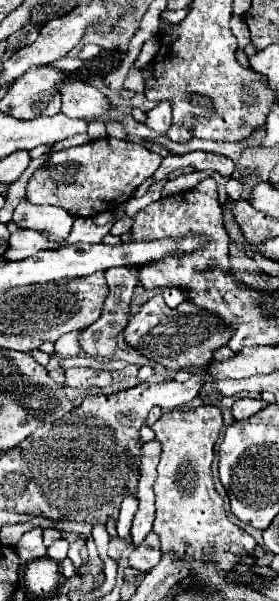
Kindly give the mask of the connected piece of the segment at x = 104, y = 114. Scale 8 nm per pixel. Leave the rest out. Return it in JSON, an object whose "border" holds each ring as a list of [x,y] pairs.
{"border":[[[66,75],[58,91],[62,93],[62,113],[68,117],[78,117],[86,121],[106,121],[108,119],[108,99],[94,87]]]}

